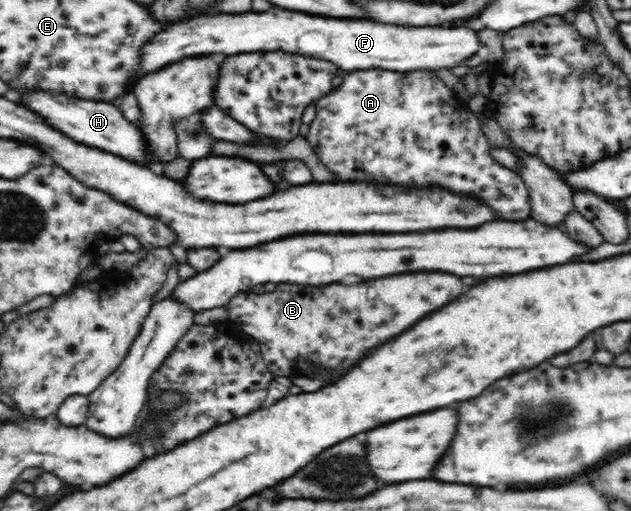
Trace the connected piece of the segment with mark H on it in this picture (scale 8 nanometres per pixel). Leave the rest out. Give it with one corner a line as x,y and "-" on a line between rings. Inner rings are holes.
25,91
21,93
19,104
45,118
51,126
62,131
67,137
74,139
77,143
88,145
115,153
134,164
144,166
151,170
163,171
163,164
147,162
147,148
145,138
141,135
139,127
125,119
119,107
105,101
89,101
77,97
67,97
63,93
49,91

